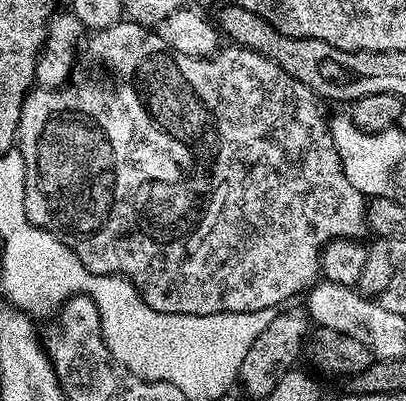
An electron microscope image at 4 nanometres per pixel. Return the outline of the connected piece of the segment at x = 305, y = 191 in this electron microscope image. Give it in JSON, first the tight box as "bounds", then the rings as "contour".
{"bounds":[17,19,367,315],"contour":[[[128,19],[96,30],[88,41],[89,50],[84,50],[83,63],[109,63],[115,69],[109,89],[95,89],[95,97],[83,97],[71,91],[71,83],[62,85],[60,89],[34,87],[25,96],[17,135],[19,152],[25,164],[25,210],[29,222],[55,235],[55,239],[62,241],[89,273],[97,273],[101,277],[120,275],[127,278],[137,288],[147,307],[164,313],[215,315],[276,310],[281,307],[277,305],[291,300],[296,293],[304,294],[318,284],[321,253],[327,243],[344,237],[364,238],[364,233],[367,233],[367,198],[364,193],[351,187],[351,179],[347,179],[343,171],[335,143],[329,134],[326,106],[322,98],[311,91],[311,87],[287,75],[287,71],[283,71],[268,57],[250,49],[222,48],[212,57],[179,55],[179,51],[167,47],[167,43],[163,43],[163,39],[152,28],[136,25]]]}

